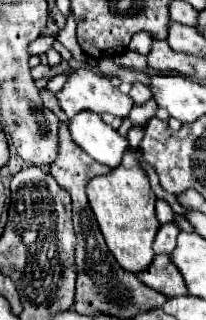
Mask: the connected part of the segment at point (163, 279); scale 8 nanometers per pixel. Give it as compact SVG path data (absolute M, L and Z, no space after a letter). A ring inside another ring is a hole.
M166 254L156 256L152 264L136 274L140 282L150 286L152 290L158 290L160 294L170 296L182 296L186 294L186 284L182 280L182 274L176 270L176 266L170 262Z

